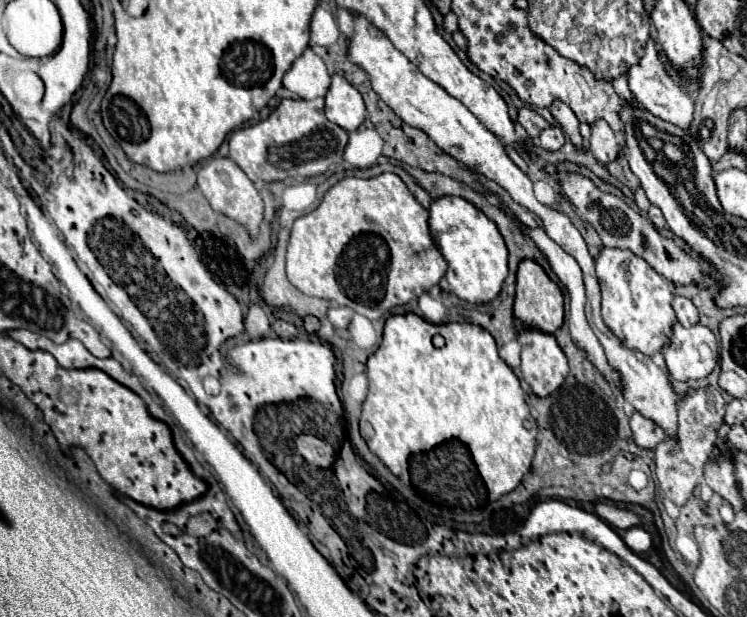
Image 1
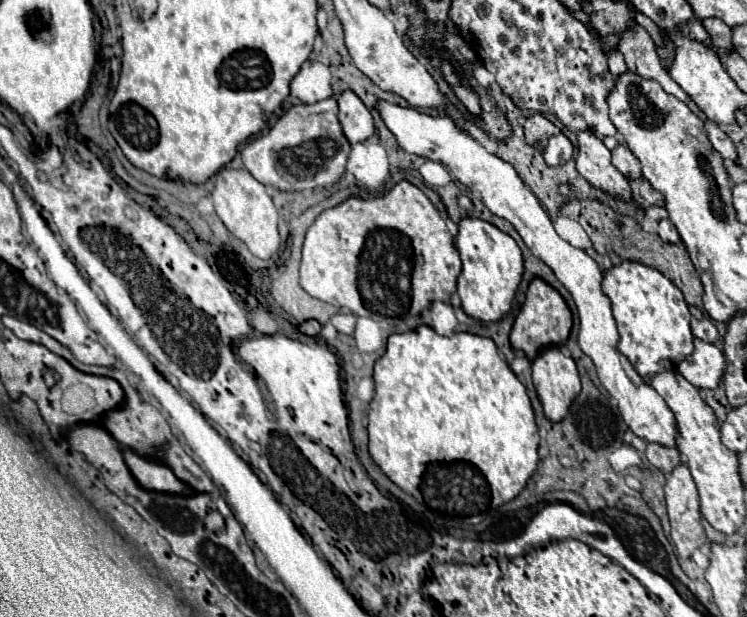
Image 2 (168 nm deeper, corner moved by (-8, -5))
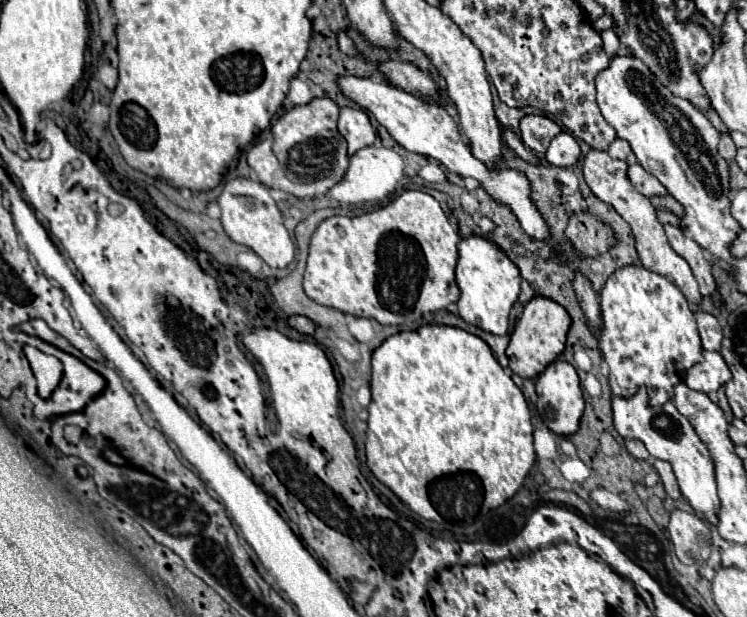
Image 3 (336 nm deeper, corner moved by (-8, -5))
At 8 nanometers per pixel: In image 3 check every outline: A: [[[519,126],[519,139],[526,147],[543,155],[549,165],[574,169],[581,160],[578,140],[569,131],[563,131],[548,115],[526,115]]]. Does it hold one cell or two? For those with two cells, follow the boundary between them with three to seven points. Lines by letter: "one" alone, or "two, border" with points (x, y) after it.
A: two, border (563, 131), (560, 131), (549, 142), (544, 155)

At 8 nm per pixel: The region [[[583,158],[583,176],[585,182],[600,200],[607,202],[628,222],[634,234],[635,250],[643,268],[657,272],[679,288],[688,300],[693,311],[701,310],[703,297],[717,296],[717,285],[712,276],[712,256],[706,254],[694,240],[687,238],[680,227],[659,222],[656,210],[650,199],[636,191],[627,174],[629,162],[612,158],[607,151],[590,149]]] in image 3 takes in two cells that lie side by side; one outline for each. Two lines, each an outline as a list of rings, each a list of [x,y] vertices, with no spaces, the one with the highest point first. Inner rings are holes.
[[[594,149],[589,151],[583,158],[581,171],[583,172],[583,179],[587,182],[594,195],[610,204],[628,222],[632,229],[632,234],[634,234],[635,250],[643,268],[666,277],[667,280],[670,280],[672,284],[675,284],[681,290],[693,311],[701,310],[700,302],[702,302],[703,297],[692,269],[686,259],[677,254],[668,243],[663,225],[659,222],[656,210],[650,203],[650,199],[636,191],[630,183],[627,174],[629,162],[614,159],[607,151]]]
[[[663,224],[663,228],[672,249],[682,258],[685,258],[688,265],[690,265],[692,273],[699,284],[702,297],[716,298],[717,285],[714,276],[712,276],[712,266],[710,264],[713,259],[712,256],[706,254],[706,251],[694,240],[687,238],[680,227]]]

